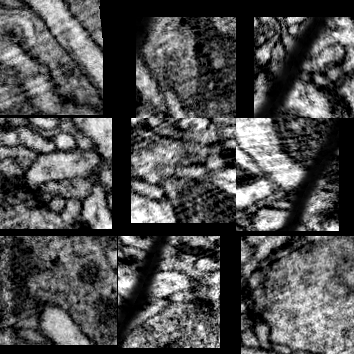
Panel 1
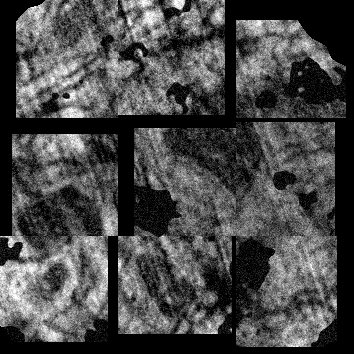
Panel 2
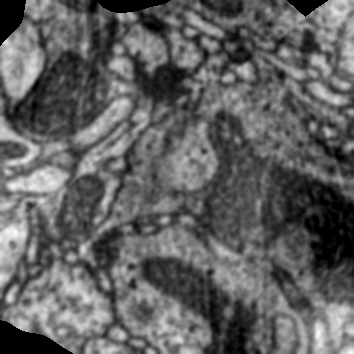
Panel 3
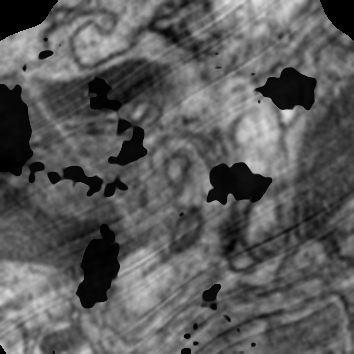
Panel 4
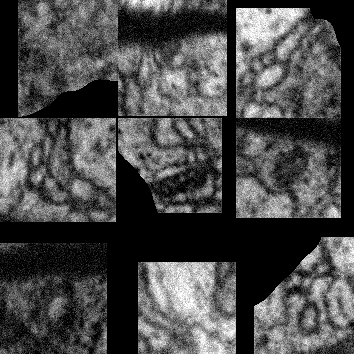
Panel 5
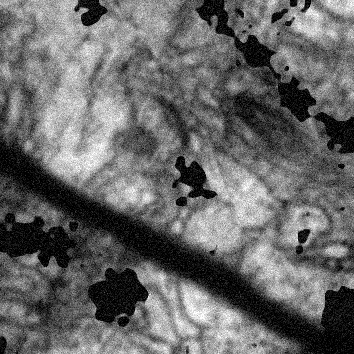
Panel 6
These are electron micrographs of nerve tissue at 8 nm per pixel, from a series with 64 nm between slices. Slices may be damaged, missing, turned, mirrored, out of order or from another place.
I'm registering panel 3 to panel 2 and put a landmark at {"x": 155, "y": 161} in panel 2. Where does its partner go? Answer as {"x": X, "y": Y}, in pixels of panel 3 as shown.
{"x": 198, "y": 115}

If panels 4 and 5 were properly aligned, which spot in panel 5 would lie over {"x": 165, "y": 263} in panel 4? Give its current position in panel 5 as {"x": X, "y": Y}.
{"x": 270, "y": 199}

